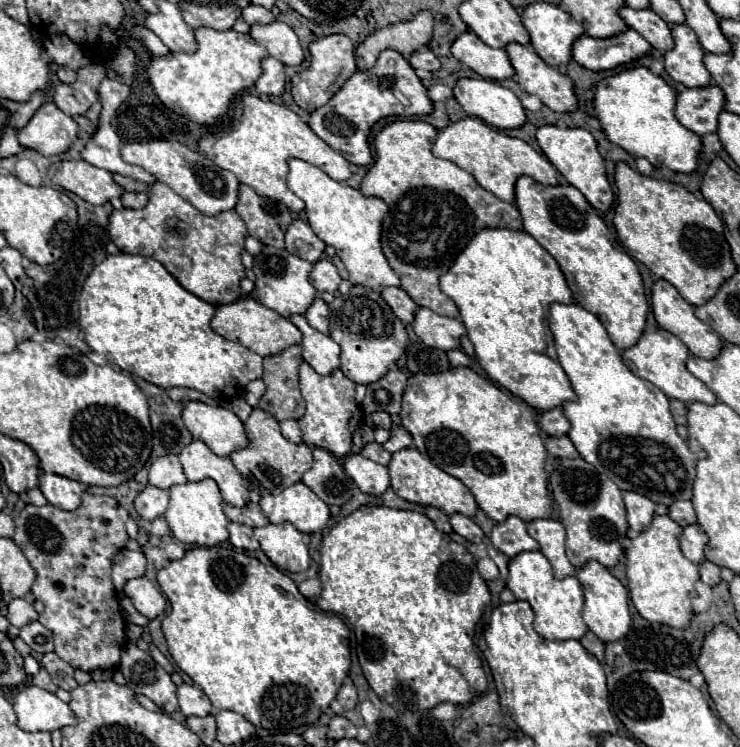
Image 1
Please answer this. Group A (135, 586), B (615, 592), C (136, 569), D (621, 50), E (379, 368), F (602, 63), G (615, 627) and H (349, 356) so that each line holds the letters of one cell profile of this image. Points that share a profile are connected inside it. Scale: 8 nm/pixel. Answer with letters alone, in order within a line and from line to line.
A
B G
C
D F
E H

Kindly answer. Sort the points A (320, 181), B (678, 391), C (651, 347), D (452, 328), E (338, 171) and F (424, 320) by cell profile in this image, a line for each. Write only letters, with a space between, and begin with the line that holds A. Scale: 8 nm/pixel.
A
B C
D F
E

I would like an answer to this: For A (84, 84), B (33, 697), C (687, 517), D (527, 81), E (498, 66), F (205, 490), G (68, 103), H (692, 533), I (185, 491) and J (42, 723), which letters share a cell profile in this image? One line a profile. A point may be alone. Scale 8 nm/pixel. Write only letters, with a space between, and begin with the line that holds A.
A G
B J
C
D
E
F I
H

